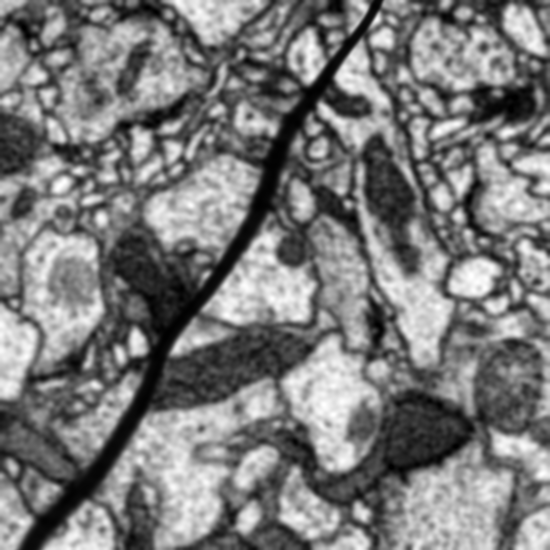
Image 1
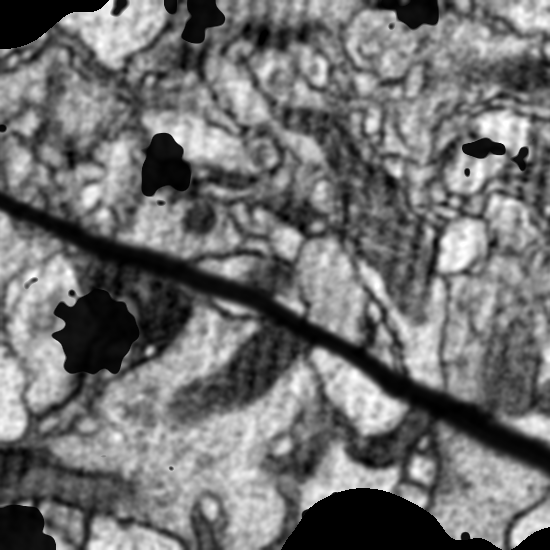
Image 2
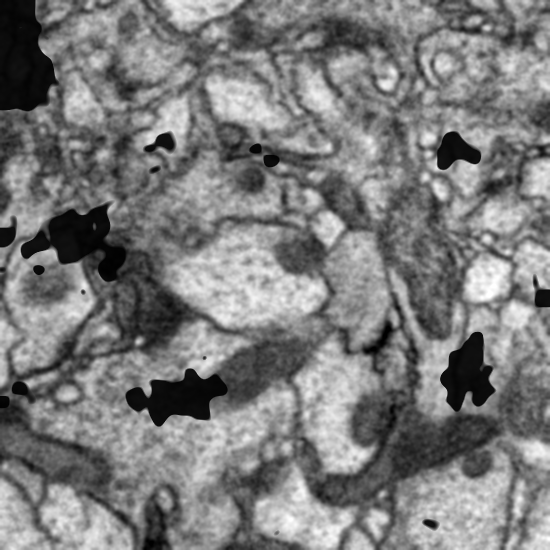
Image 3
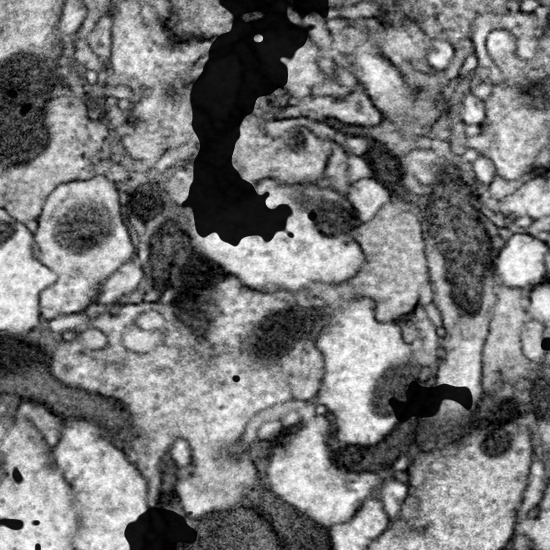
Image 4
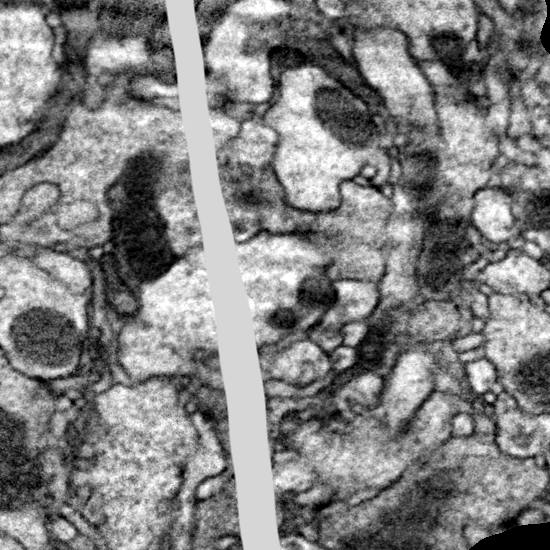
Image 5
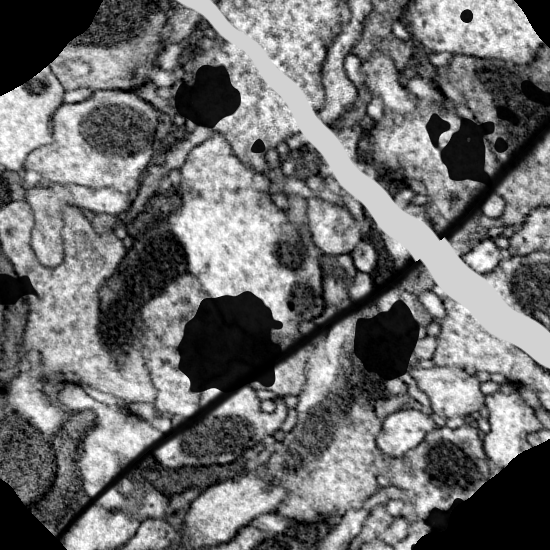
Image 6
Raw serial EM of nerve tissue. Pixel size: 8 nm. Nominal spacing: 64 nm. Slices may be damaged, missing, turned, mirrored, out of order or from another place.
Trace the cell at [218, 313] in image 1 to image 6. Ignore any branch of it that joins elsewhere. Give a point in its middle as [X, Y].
[258, 270]

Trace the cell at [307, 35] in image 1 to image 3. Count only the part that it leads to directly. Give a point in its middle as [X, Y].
[312, 90]

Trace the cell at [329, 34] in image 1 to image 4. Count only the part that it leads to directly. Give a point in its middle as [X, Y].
[365, 10]

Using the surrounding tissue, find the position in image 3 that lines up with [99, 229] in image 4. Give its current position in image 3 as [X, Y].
[63, 283]

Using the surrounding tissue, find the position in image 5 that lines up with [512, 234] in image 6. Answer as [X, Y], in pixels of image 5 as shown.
[493, 410]

